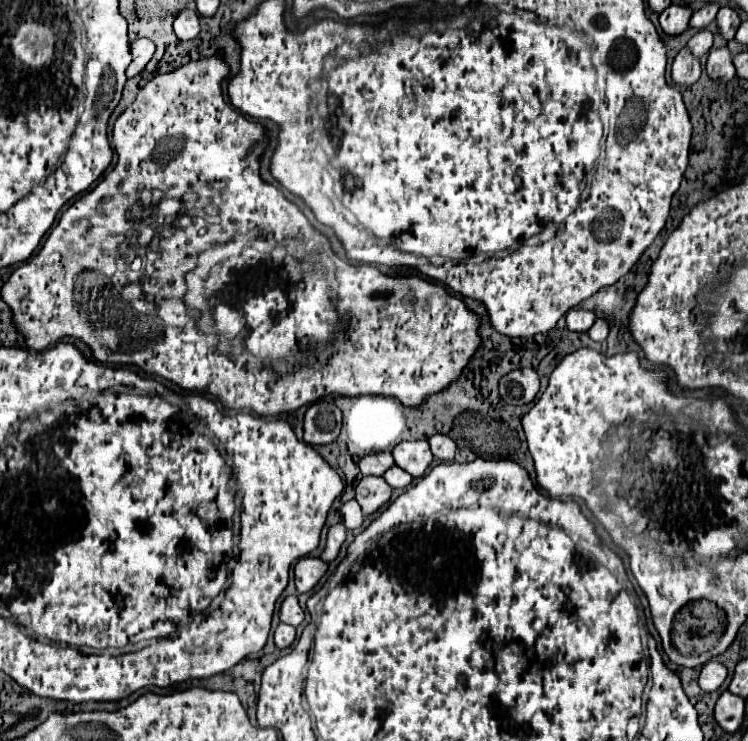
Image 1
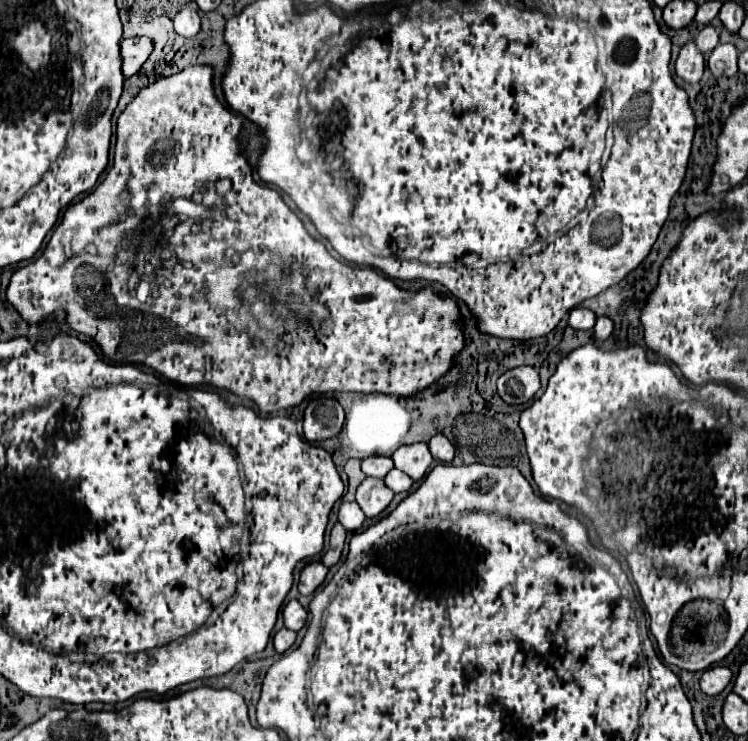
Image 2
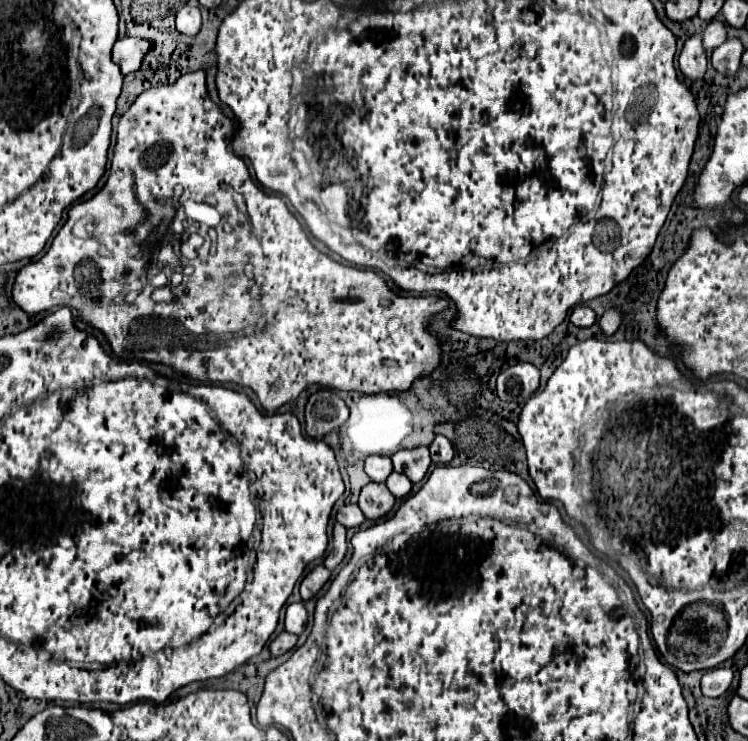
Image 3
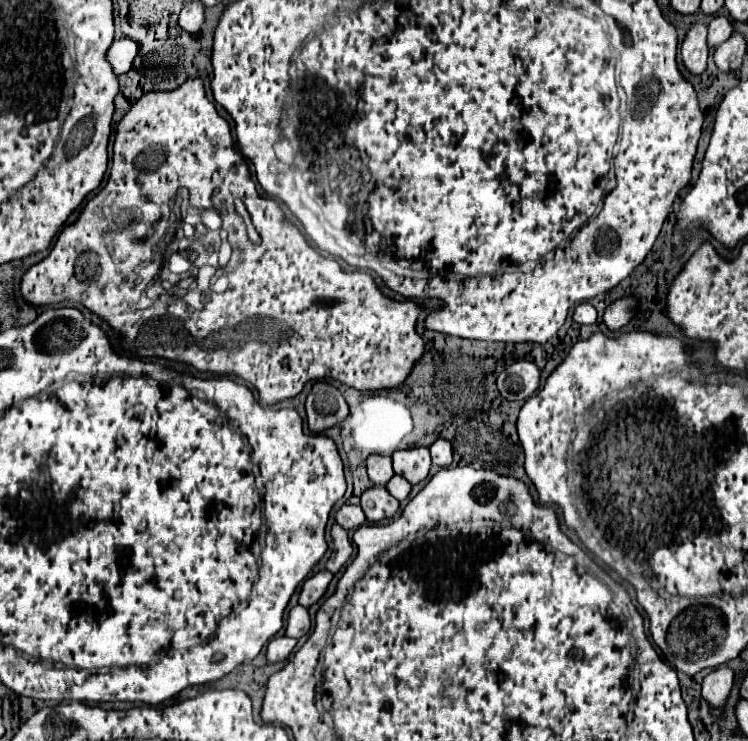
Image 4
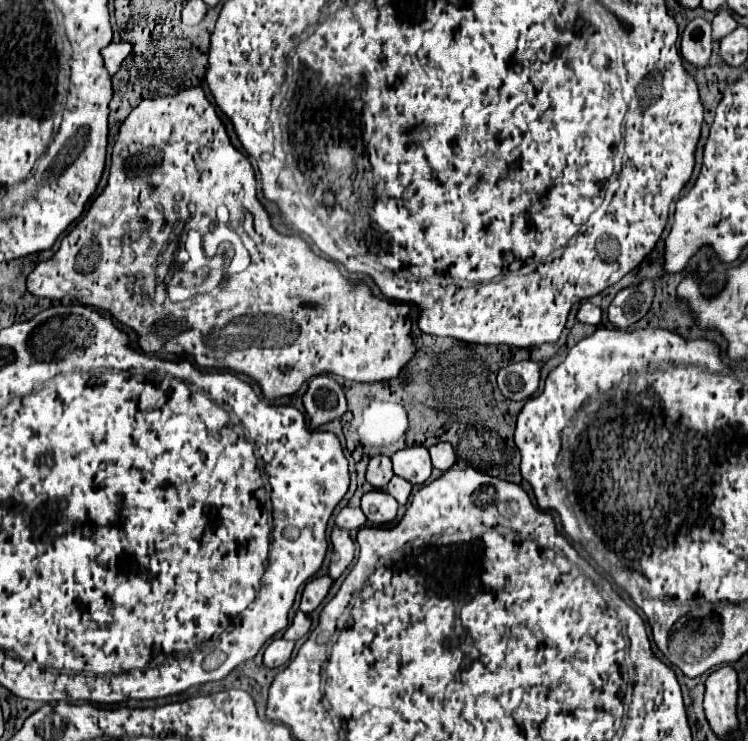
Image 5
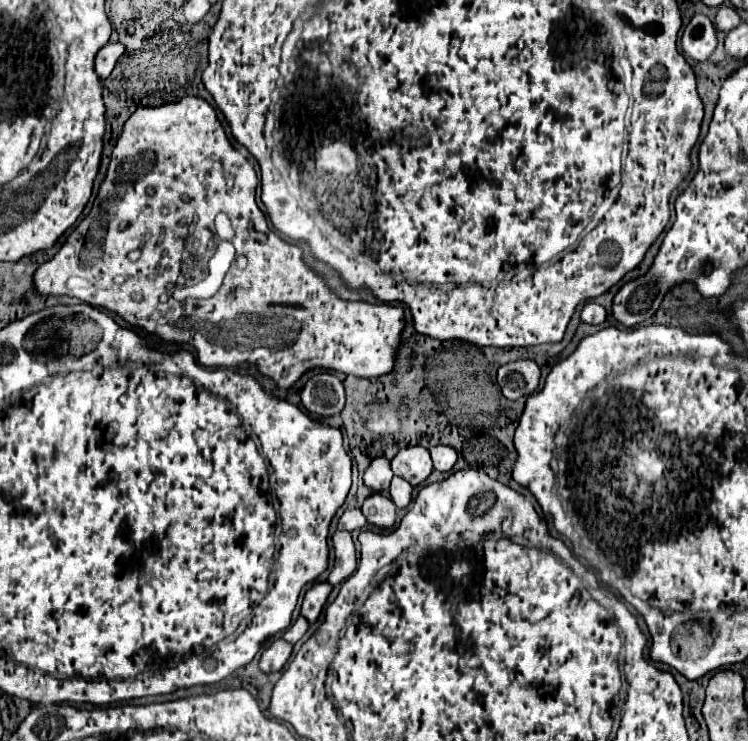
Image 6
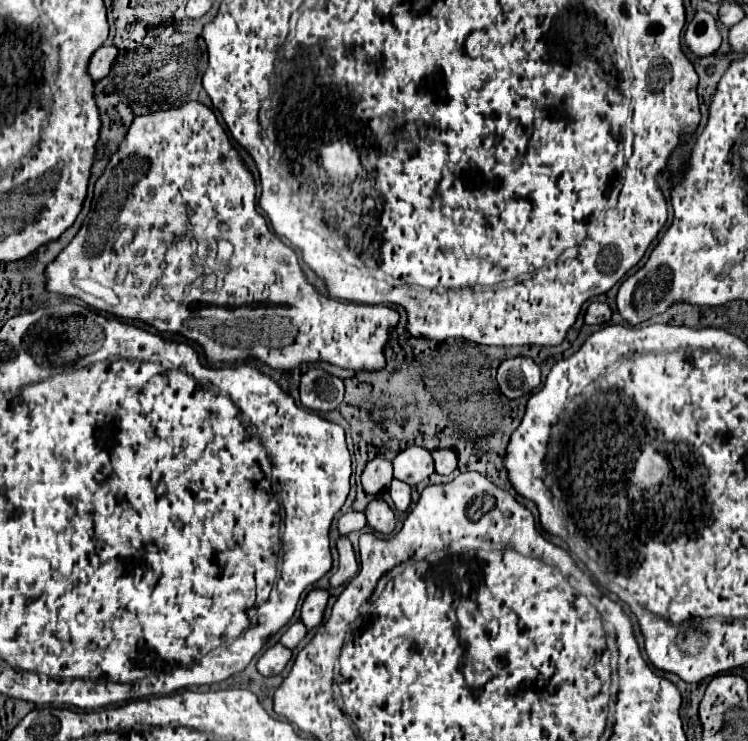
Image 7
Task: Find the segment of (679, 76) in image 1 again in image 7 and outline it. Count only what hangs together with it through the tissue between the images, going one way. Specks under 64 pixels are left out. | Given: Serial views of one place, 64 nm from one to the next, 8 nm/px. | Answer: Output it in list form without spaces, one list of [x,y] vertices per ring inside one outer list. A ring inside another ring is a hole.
[[[696,12],[686,28],[684,40],[686,46],[700,58],[714,54],[722,42],[722,36],[716,28],[716,18],[712,18],[708,12]]]

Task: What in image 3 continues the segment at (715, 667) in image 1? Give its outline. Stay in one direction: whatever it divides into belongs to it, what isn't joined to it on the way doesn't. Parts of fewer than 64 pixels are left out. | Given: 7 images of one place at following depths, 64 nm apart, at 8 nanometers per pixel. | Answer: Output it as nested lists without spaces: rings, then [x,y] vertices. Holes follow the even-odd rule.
[[[712,668],[702,676],[702,694],[710,696],[710,698],[718,698],[722,696],[728,686],[732,684],[732,670],[730,668]]]

